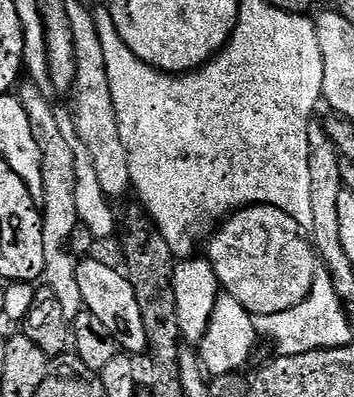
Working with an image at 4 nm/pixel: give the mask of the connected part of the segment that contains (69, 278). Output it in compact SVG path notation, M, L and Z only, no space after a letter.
M24 80L19 83L18 97L22 108L26 108L26 117L30 119L30 128L34 131L34 140L38 143L38 152L42 152L42 164L38 168L40 174L40 194L38 190L38 205L42 211L44 223L42 224L42 252L44 253L44 277L43 285L58 296L58 304L62 308L63 315L71 324L77 316L84 310L84 301L82 300L82 291L78 288L78 265L77 259L72 259L72 254L68 251L68 241L72 238L72 233L78 230L80 226L80 217L78 216L78 204L74 204L74 152L70 152L70 144L62 137L62 128L58 128L56 119L56 110L54 106L44 99L45 91L37 86L31 80Z

